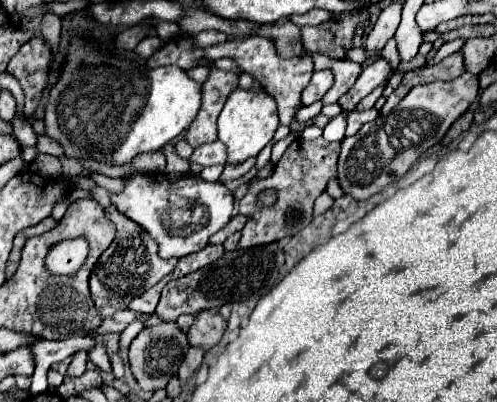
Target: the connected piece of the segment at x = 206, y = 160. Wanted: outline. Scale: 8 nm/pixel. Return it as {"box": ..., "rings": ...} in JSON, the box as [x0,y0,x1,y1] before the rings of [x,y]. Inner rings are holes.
{"box":[191,141,227,167],"rings":[[[221,141],[199,145],[195,149],[195,153],[191,155],[191,161],[197,163],[197,165],[201,165],[201,167],[225,165],[225,161],[227,161],[227,147]]]}

